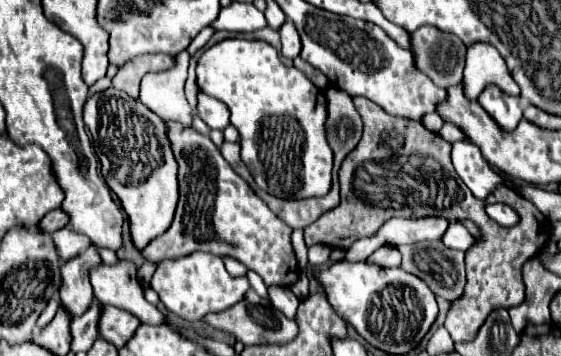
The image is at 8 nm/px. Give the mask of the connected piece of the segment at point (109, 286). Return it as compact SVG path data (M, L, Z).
M119 259L115 265L101 263L89 271L95 297L103 305L113 305L129 311L141 323L169 323L169 319L143 297L143 287L137 281L137 267L131 261Z

